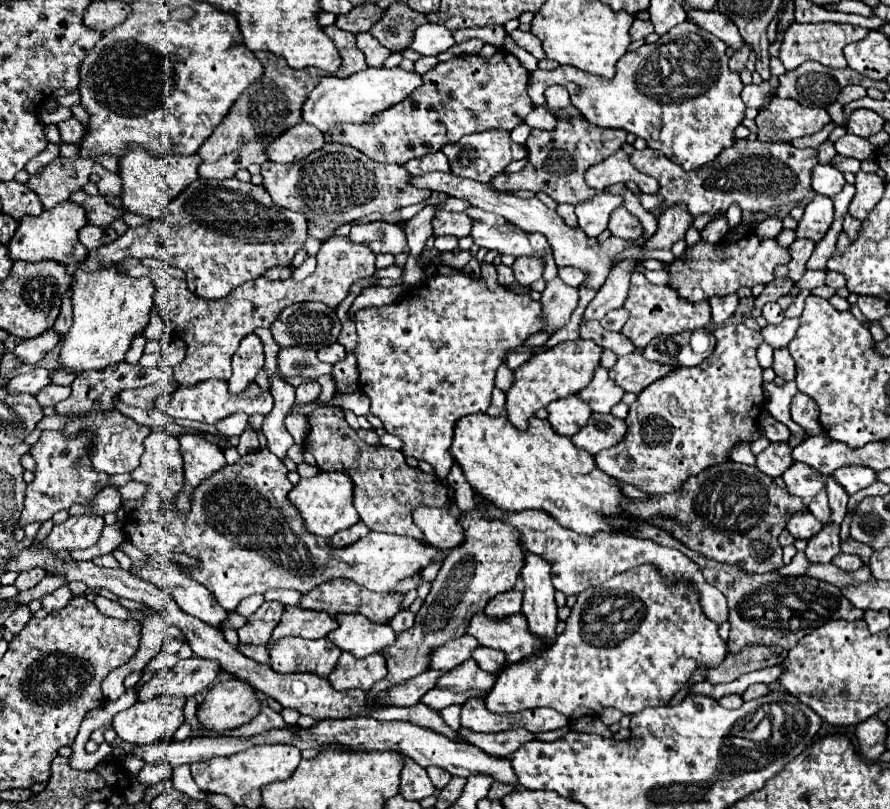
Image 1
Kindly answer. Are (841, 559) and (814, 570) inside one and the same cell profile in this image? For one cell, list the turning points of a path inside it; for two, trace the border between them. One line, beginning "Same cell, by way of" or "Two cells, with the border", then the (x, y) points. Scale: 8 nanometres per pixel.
Two cells, with the border (832, 562), (837, 567), (839, 567), (839, 569), (842, 569), (844, 572), (847, 573), (855, 572), (857, 571), (857, 569), (863, 568), (865, 566)

